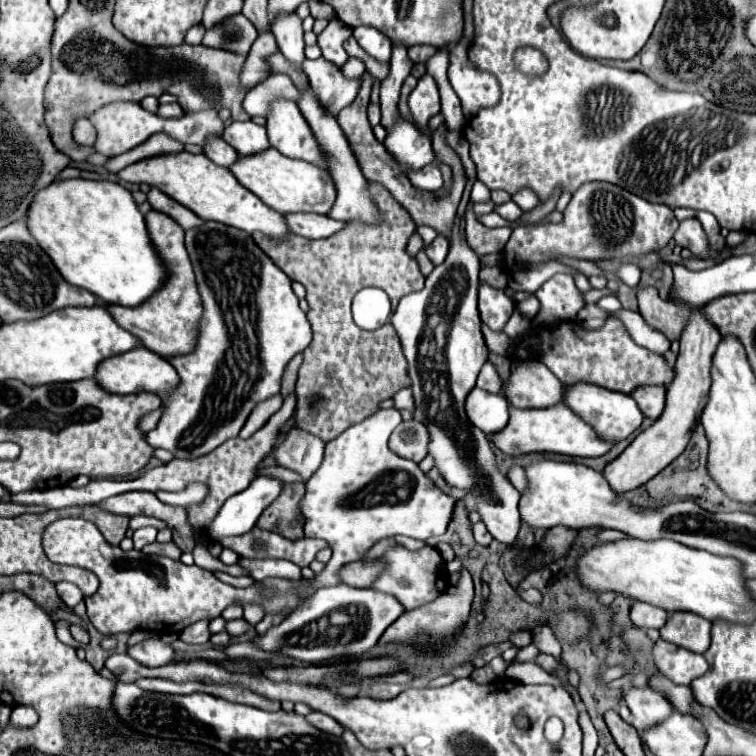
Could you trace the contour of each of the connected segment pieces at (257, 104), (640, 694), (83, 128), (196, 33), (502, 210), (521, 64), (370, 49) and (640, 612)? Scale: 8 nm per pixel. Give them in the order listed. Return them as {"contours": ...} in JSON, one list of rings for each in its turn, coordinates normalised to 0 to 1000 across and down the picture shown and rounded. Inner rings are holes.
{"contours":[[[[358,99],[356,104],[337,112],[327,123],[321,142],[332,155],[337,155],[337,152],[353,155],[356,152],[356,136],[366,134],[366,128],[380,128],[382,134],[393,136],[393,123],[396,123],[393,115],[388,112],[388,107],[380,99]]],[[[858,906],[835,909],[827,917],[827,930],[832,940],[837,943],[837,962],[851,970],[853,964],[861,964],[864,959],[872,959],[890,943],[888,930],[869,914],[858,911]]],[[[104,157],[97,168],[97,184],[104,192],[123,192],[126,189],[126,168],[115,157]]],[[[265,30],[263,33],[253,36],[253,38],[247,41],[243,54],[251,60],[266,58],[270,45],[271,37],[267,30]]],[[[673,266],[673,269],[668,269],[668,271],[657,271],[655,279],[657,279],[668,292],[684,292],[684,290],[692,284],[692,279],[689,279],[679,266]]],[[[702,62],[687,65],[681,70],[681,83],[697,99],[713,99],[713,97],[724,94],[724,78],[716,75],[716,70],[710,65],[702,65]]],[[[470,36],[467,49],[472,57],[496,78],[515,81],[517,78],[517,54],[507,44],[501,44],[493,36]]],[[[840,795],[835,800],[835,808],[832,808],[832,816],[837,821],[840,829],[848,829],[848,832],[858,832],[858,829],[866,829],[866,832],[874,832],[885,816],[882,808],[872,806],[872,803],[864,803],[858,798],[848,798],[848,795]]]]}

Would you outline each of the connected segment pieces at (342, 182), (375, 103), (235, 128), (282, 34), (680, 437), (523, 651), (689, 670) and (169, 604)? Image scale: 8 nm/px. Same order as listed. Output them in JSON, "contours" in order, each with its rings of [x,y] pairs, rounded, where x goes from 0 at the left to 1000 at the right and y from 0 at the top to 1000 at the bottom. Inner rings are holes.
{"contours":[[[[411,115],[398,123],[396,144],[398,144],[398,149],[403,152],[406,163],[411,165],[411,171],[414,171],[414,176],[417,176],[417,181],[419,181],[419,189],[422,189],[422,194],[427,197],[433,213],[435,213],[435,224],[438,224],[440,239],[443,239],[443,245],[446,245],[446,266],[440,269],[440,276],[438,276],[433,284],[440,287],[440,290],[448,290],[448,292],[475,290],[475,292],[483,292],[483,295],[499,295],[499,292],[501,292],[501,282],[499,282],[499,274],[493,271],[493,266],[488,263],[485,237],[480,234],[475,218],[472,218],[472,210],[467,208],[467,200],[462,197],[462,189],[456,187],[456,176],[451,176],[451,168],[446,165],[446,157],[440,157],[440,155],[422,139],[422,134],[417,131]]],[[[501,107],[493,110],[493,123],[491,123],[491,136],[488,136],[488,163],[496,168],[504,157],[504,147],[501,147]]],[[[335,160],[324,163],[303,163],[292,181],[316,202],[316,205],[337,205],[343,200],[356,197],[353,171],[345,165],[337,165]]],[[[369,17],[366,28],[361,28],[358,41],[364,46],[369,67],[398,91],[398,83],[403,78],[403,73],[401,73],[403,57],[401,57],[401,36],[398,36],[396,20],[393,17]]],[[[917,409],[914,422],[909,425],[903,443],[901,443],[901,462],[893,480],[893,499],[882,509],[882,525],[880,525],[880,541],[872,554],[864,557],[861,565],[848,570],[840,583],[813,607],[808,610],[798,628],[816,652],[827,652],[835,647],[843,647],[861,631],[866,631],[872,623],[877,623],[890,607],[896,607],[919,567],[922,549],[930,546],[935,528],[938,528],[938,512],[940,512],[940,483],[943,483],[943,467],[954,451],[954,443],[948,435],[933,425],[933,419],[925,414],[925,409]]],[[[697,853],[697,856],[689,856],[689,858],[684,861],[681,874],[687,874],[687,877],[692,877],[692,874],[705,874],[710,866],[713,866],[713,858],[710,858],[708,853]]],[[[877,845],[866,848],[864,866],[866,866],[866,877],[874,885],[874,890],[898,906],[911,906],[917,898],[927,896],[938,885],[930,866],[901,858]]],[[[85,685],[67,692],[57,708],[57,724],[65,742],[110,750],[128,761],[131,779],[123,787],[112,790],[112,800],[118,821],[136,840],[173,837],[181,832],[205,837],[237,837],[266,819],[290,816],[298,803],[311,800],[313,795],[319,800],[345,798],[353,811],[369,811],[374,806],[388,808],[401,795],[393,787],[401,769],[351,766],[348,771],[337,771],[327,779],[313,779],[292,771],[279,755],[261,747],[250,750],[224,737],[192,737],[179,726],[163,729],[160,724],[142,721],[131,700],[107,685]],[[345,774],[361,782],[356,792],[348,792],[343,787]]]]}

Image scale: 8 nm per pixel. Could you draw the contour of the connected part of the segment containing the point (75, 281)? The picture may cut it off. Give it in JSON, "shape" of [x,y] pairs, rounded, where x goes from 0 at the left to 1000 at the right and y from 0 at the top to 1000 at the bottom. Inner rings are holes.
{"shape":[[[78,237],[70,239],[70,245],[65,245],[65,250],[54,250],[54,255],[49,255],[49,261],[44,261],[44,271],[38,271],[38,282],[36,282],[36,295],[38,295],[38,308],[44,311],[44,316],[49,321],[54,321],[54,329],[60,329],[60,335],[65,335],[70,351],[75,351],[78,361],[86,366],[86,372],[91,372],[94,377],[110,380],[118,388],[128,390],[131,396],[136,396],[139,401],[147,403],[165,403],[165,406],[179,406],[184,401],[189,401],[194,393],[200,393],[221,369],[221,358],[218,351],[213,348],[213,343],[208,340],[197,313],[194,313],[194,300],[192,300],[192,290],[181,274],[181,269],[176,266],[173,255],[160,247],[157,242],[147,242],[147,239],[115,239],[115,237]]]}

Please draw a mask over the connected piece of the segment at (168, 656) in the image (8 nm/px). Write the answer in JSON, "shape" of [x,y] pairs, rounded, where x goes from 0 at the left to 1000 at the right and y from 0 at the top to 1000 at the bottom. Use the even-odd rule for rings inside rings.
{"shape":[[[194,843],[192,848],[171,856],[168,864],[192,882],[213,882],[218,877],[226,877],[231,869],[231,858],[210,843]]]}

